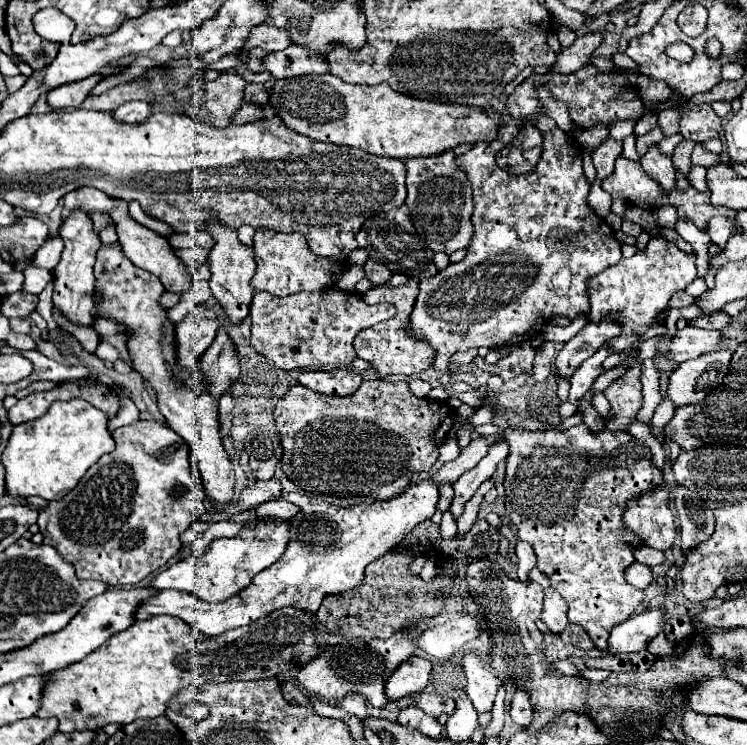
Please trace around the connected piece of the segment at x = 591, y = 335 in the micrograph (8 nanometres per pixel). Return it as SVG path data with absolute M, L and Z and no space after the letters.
M608 319L600 323L588 321L588 325L580 329L578 335L572 337L568 343L564 343L562 351L558 353L556 357L558 373L570 379L572 373L582 365L582 361L592 357L608 339L618 335L620 335L620 325L616 325L616 321L608 321Z

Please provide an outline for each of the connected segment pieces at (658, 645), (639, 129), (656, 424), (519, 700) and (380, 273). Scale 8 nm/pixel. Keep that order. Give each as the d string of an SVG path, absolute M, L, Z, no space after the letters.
M660 631L660 633L650 641L648 651L650 651L652 655L656 655L656 657L664 657L664 655L670 655L670 653L674 651L674 645L666 639L666 633Z
M648 113L648 115L644 115L644 117L638 121L634 133L636 133L636 135L644 135L644 133L648 133L648 131L656 125L656 121L658 121L658 115L656 115L656 113Z
M664 397L664 399L658 403L656 411L654 411L652 429L654 429L654 431L664 429L664 425L668 425L668 421L672 419L672 415L674 415L674 405L672 405L672 401L670 401L668 397Z
M518 689L514 693L512 703L510 703L510 717L520 727L528 727L530 725L530 721L532 721L532 705L530 705L528 691Z
M366 261L366 265L364 265L364 271L366 271L366 277L372 281L372 287L378 287L378 285L382 285L384 281L388 281L390 279L390 269L386 267L386 265L382 265L382 263L376 263L376 261Z

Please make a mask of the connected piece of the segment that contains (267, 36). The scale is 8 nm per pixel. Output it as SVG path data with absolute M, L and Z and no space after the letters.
M264 23L264 25L258 25L256 29L252 29L252 35L248 37L248 45L246 49L254 49L254 47L260 47L268 53L272 51L278 51L278 49L284 49L288 47L290 41L288 41L288 35L274 29L272 25Z

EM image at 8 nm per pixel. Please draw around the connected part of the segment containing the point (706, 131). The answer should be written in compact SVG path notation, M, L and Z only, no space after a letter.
M700 105L684 113L680 119L680 133L684 139L692 139L696 143L702 143L712 137L720 137L720 127L722 121L720 117L712 111L710 105Z

